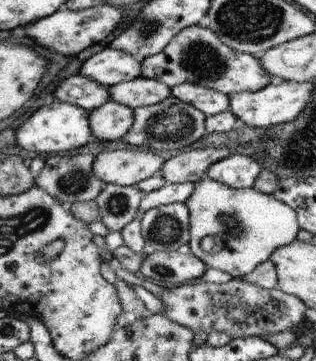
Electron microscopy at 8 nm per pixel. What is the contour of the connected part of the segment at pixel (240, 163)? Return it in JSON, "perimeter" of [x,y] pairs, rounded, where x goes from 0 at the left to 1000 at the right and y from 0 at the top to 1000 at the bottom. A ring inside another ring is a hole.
{"perimeter":[[[734,429],[674,452],[649,488],[722,518],[797,521],[829,463],[794,435]]]}

